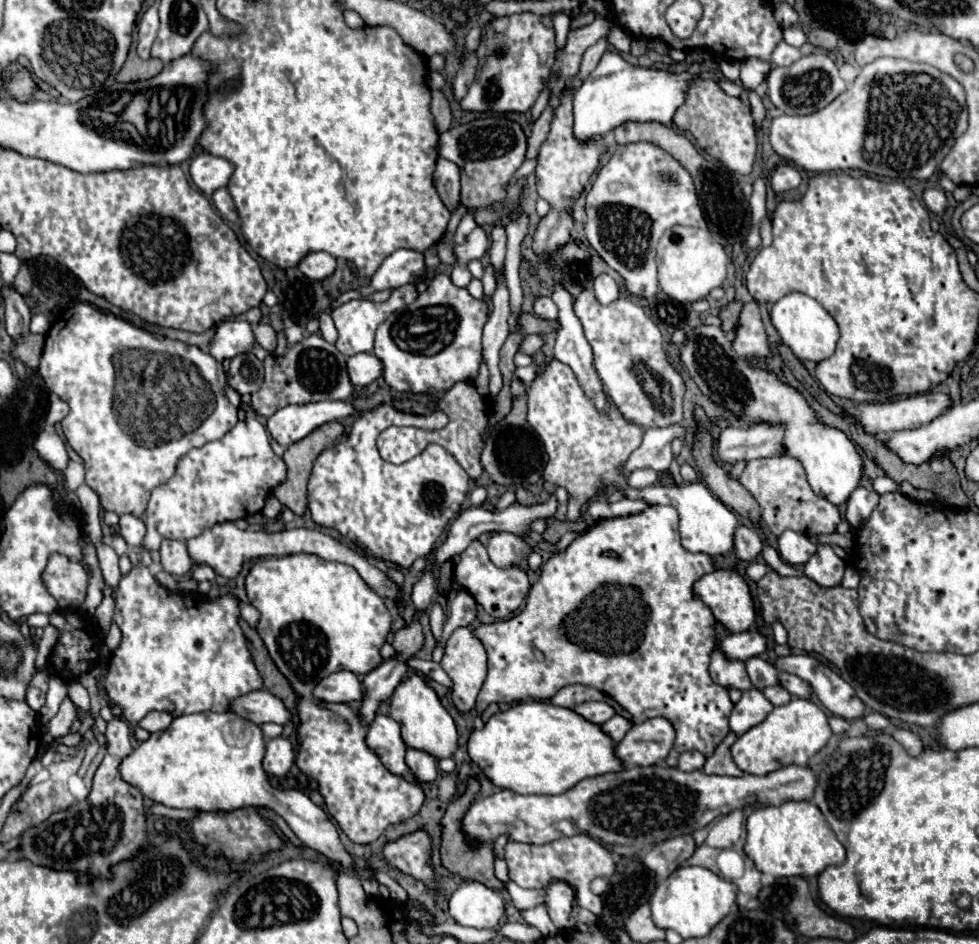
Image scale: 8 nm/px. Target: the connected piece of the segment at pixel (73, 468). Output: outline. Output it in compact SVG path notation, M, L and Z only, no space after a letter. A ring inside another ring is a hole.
M70 461L68 471L64 471L64 481L70 491L76 491L84 483L84 467L80 463Z

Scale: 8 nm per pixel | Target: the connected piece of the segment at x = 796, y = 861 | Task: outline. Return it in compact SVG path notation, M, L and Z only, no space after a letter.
M786 801L780 807L760 807L754 809L746 821L746 845L744 853L754 861L756 869L762 873L770 873L774 877L814 877L822 873L828 865L840 865L846 859L846 851L842 843L836 839L822 811L810 801Z

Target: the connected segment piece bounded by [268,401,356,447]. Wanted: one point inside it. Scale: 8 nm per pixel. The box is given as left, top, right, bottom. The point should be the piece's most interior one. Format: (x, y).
(294, 423)

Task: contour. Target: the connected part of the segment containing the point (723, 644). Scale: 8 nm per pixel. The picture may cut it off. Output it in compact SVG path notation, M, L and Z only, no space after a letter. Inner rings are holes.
M744 631L736 635L730 633L722 637L718 649L724 653L728 661L746 661L766 651L766 639L756 631Z

